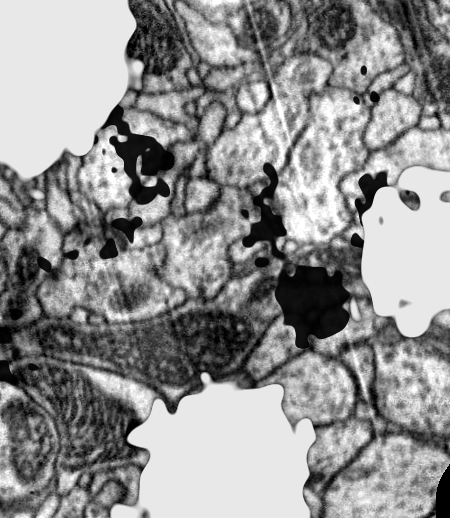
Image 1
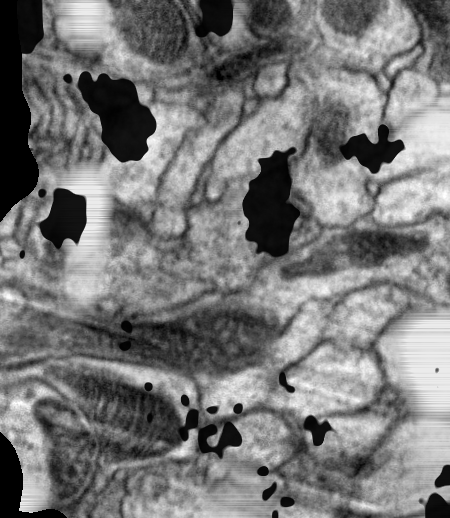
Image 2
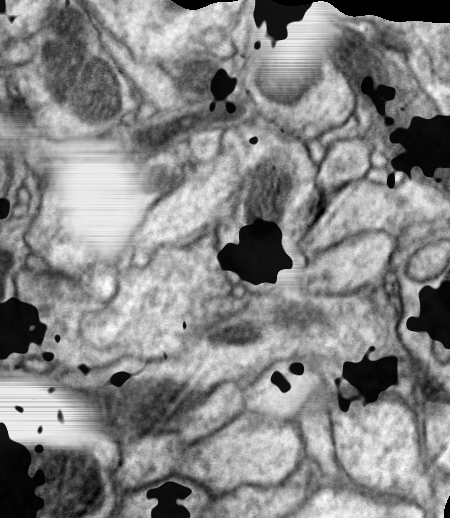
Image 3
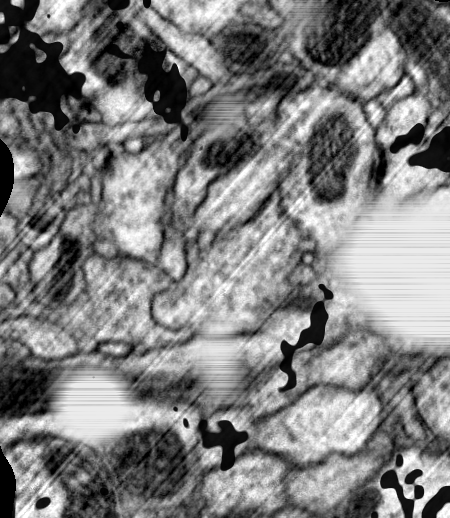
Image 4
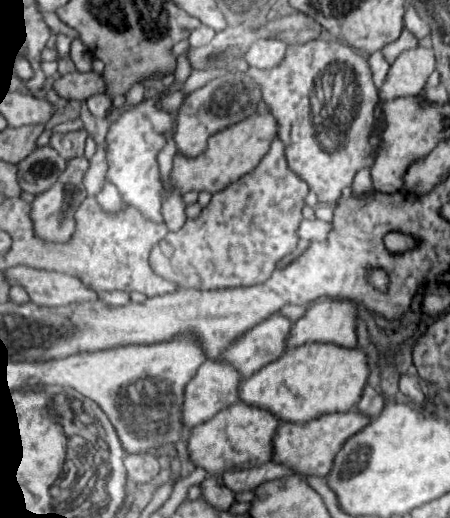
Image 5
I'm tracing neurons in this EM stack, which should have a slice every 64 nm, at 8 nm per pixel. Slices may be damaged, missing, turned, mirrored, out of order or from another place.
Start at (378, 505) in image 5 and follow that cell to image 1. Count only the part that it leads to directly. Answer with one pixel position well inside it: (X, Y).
(398, 481)

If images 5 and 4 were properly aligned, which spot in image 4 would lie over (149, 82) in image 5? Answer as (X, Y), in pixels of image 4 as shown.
(148, 131)

